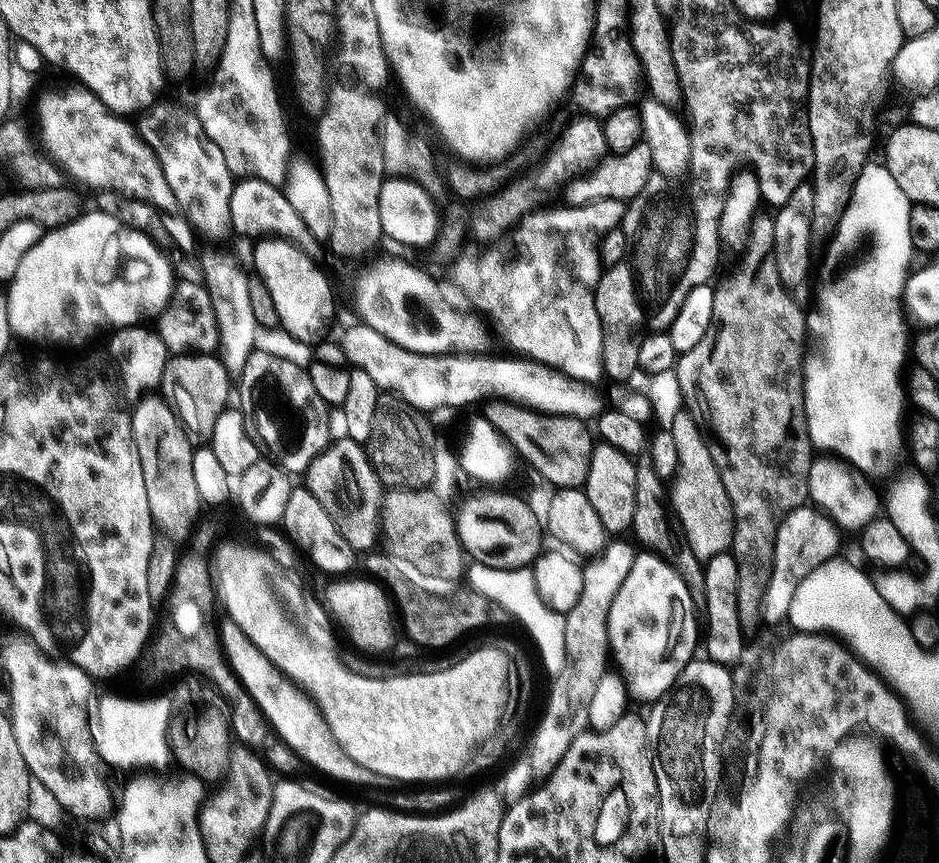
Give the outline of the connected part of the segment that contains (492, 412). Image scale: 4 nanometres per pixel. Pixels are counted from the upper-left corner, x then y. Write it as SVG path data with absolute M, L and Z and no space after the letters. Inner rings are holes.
M497 398L489 399L487 403L483 405L483 408L484 409L482 409L482 415L485 420L488 420L490 422L490 426L494 426L494 430L498 430L498 434L504 437L504 439L507 440L508 443L512 445L517 457L522 458L523 463L525 460L525 462L528 463L529 466L532 467L533 470L536 471L537 474L540 475L542 479L549 480L549 482L553 484L552 486L553 489L556 490L559 488L583 489L584 483L586 482L586 478L588 477L588 471L590 470L590 454L592 453L592 446L594 443L593 437L590 435L590 432L589 432L590 437L588 437L588 432L586 429L584 429L584 426L586 426L586 424L583 419L576 419L573 416L548 415L545 412L537 412L536 410L530 408L527 403L516 403L512 400Z

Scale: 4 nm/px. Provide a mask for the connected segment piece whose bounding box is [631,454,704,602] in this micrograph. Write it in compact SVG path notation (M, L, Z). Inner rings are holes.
M644 454L635 461L636 485L634 486L634 518L631 531L636 532L635 539L644 543L645 549L651 550L661 556L670 567L686 582L686 590L690 590L693 601L704 599L704 564L690 550L690 542L676 519L670 507L670 492L666 481L658 478L652 465L651 455Z

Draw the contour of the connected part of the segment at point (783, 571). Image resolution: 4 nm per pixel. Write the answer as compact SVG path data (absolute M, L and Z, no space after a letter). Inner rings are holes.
M805 506L799 509L795 517L796 525L792 525L792 522L785 522L780 526L780 535L774 546L774 566L760 607L760 614L765 625L767 623L783 625L788 619L790 602L794 602L794 590L798 590L802 578L806 578L806 574L810 574L815 568L822 566L837 555L836 550L840 546L837 527L827 522L825 517L822 519L819 516L822 517L815 509ZM808 523L817 524L820 529ZM779 588L780 592L776 592Z

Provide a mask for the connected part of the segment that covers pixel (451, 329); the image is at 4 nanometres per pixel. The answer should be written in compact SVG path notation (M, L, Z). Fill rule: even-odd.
M376 260L369 268L360 272L356 280L356 312L363 323L373 327L390 342L408 351L422 355L442 355L444 353L470 354L479 351L484 344L483 323L471 311L459 312L440 293L440 284L428 272L407 264L404 260Z

